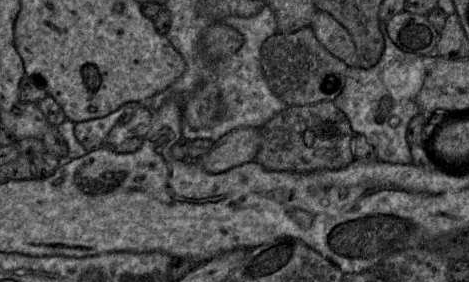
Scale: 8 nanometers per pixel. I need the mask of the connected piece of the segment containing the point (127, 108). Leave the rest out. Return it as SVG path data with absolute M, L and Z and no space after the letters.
M131 101L105 117L75 123L74 134L77 140L87 152L104 145L109 132L123 115L143 107L145 102L147 101Z

